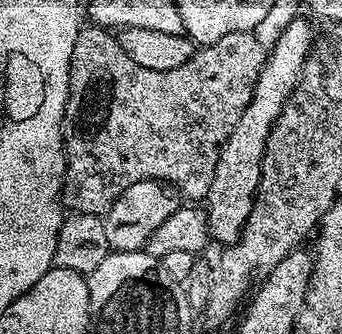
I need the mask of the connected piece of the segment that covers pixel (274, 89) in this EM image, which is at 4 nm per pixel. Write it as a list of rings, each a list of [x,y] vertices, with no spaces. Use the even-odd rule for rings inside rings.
[[[297,18],[287,26],[282,34],[276,37],[269,49],[264,66],[260,70],[260,78],[256,82],[256,90],[252,94],[252,102],[248,102],[248,110],[236,122],[236,130],[224,142],[220,150],[220,158],[216,162],[216,174],[212,174],[212,186],[204,201],[206,221],[210,227],[211,237],[219,240],[219,245],[229,246],[238,240],[242,228],[248,222],[248,214],[252,214],[252,206],[258,195],[262,155],[270,137],[272,126],[286,105],[292,90],[298,85],[302,76],[302,67],[314,47],[316,32],[304,18]]]

